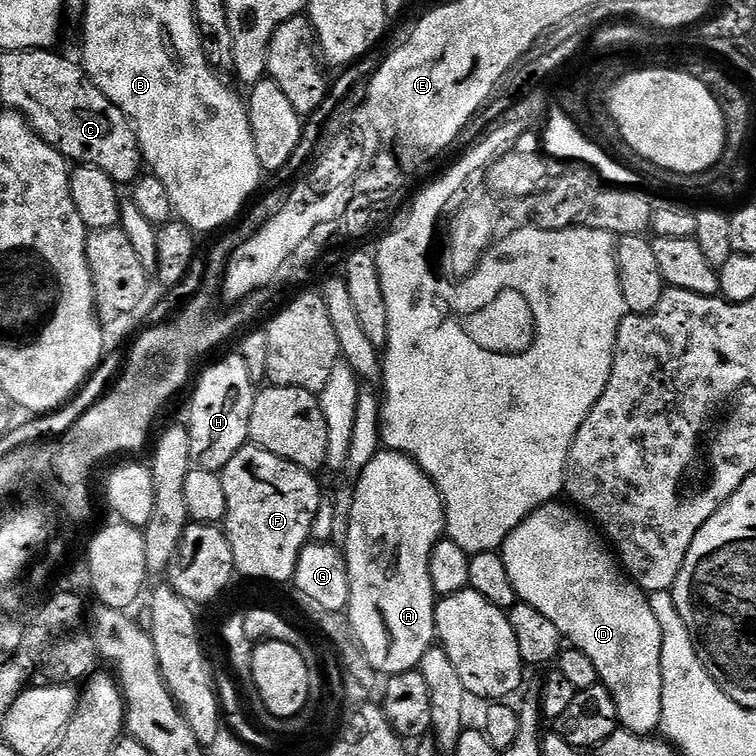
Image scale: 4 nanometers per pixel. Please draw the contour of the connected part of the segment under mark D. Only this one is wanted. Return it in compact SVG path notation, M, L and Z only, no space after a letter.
M560 503L544 504L538 510L534 510L505 538L502 555L506 562L506 571L510 574L510 582L514 582L514 590L523 603L534 606L534 610L539 610L541 614L546 614L546 618L550 618L550 622L554 622L554 626L558 626L561 637L571 647L582 650L582 654L586 654L586 658L590 658L594 662L600 675L600 683L610 690L610 694L614 698L614 706L618 710L619 727L630 730L639 736L651 736L659 729L662 718L662 626L658 626L658 618L654 618L649 593L645 592L643 588L639 588L632 581L631 576L624 571L615 551L610 547L609 541L575 507L569 506L567 503L564 503L565 505Z

